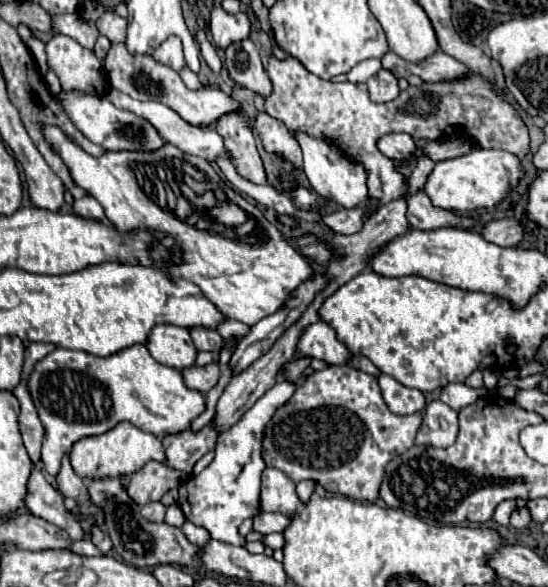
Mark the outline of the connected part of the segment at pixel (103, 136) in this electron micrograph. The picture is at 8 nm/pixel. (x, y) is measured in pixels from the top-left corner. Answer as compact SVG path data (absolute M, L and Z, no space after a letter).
M61 90L57 94L57 100L61 102L65 114L69 116L69 120L75 124L75 128L89 138L93 144L103 146L105 150L155 150L161 148L165 144L165 140L159 136L159 132L155 132L155 128L151 128L151 124L139 116L135 116L133 112L115 108L107 98L103 96L93 96L93 94L85 94L85 92L65 92Z

